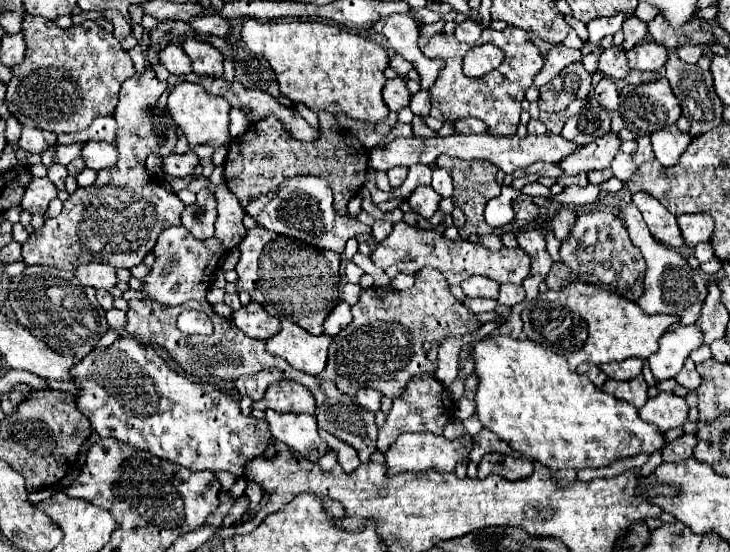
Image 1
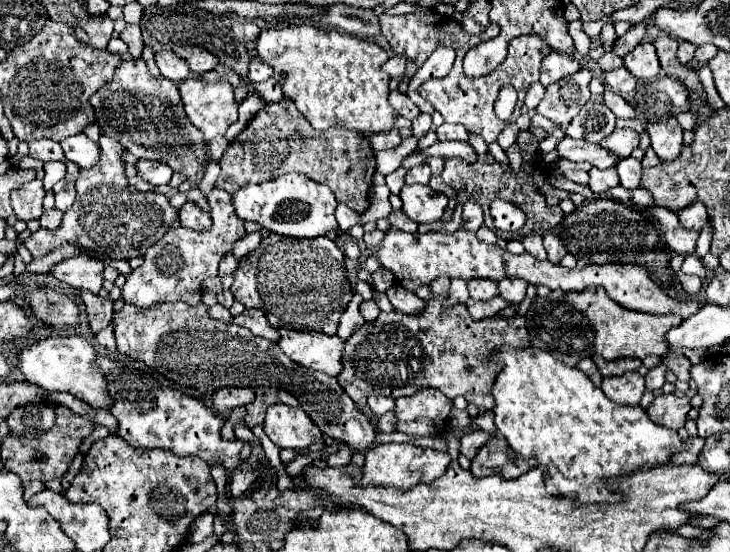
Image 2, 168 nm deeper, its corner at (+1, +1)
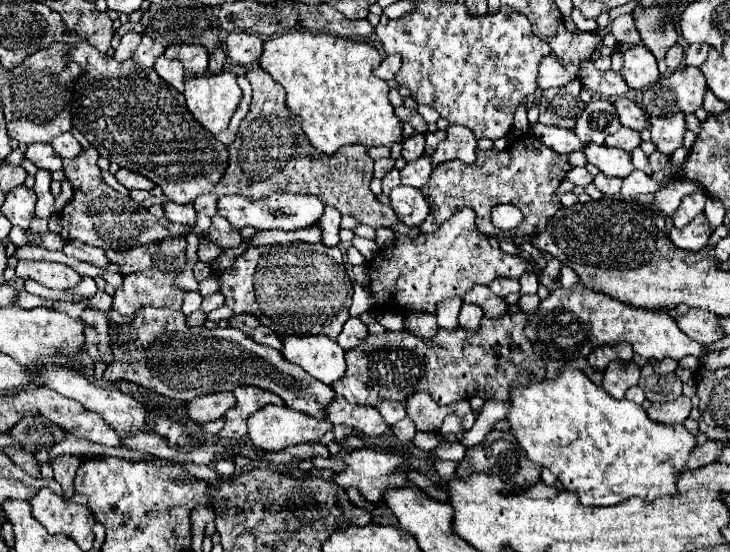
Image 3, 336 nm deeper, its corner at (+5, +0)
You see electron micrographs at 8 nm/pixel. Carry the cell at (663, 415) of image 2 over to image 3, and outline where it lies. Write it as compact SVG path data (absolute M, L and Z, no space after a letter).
M680 396L674 402L666 402L666 404L652 404L646 412L652 420L662 422L662 424L676 424L676 422L684 422L688 418L692 410L690 398L688 396Z

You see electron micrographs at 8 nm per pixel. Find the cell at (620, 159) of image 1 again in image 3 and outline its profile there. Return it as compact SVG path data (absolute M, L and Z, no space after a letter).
M634 170L628 178L624 178L622 182L622 190L620 194L630 200L630 198L636 198L638 194L648 194L648 192L658 192L662 188L666 188L670 182L673 182L676 178L670 178L664 180L664 182L658 182L658 180L652 180L650 176L646 176L644 172L640 170Z

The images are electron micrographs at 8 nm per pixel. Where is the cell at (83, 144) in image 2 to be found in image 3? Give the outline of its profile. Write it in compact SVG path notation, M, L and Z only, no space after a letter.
M64 132L64 134L56 136L50 144L54 146L54 150L56 150L62 158L74 158L74 156L78 156L78 152L82 150L80 144L76 142L76 138L74 138L70 132Z

